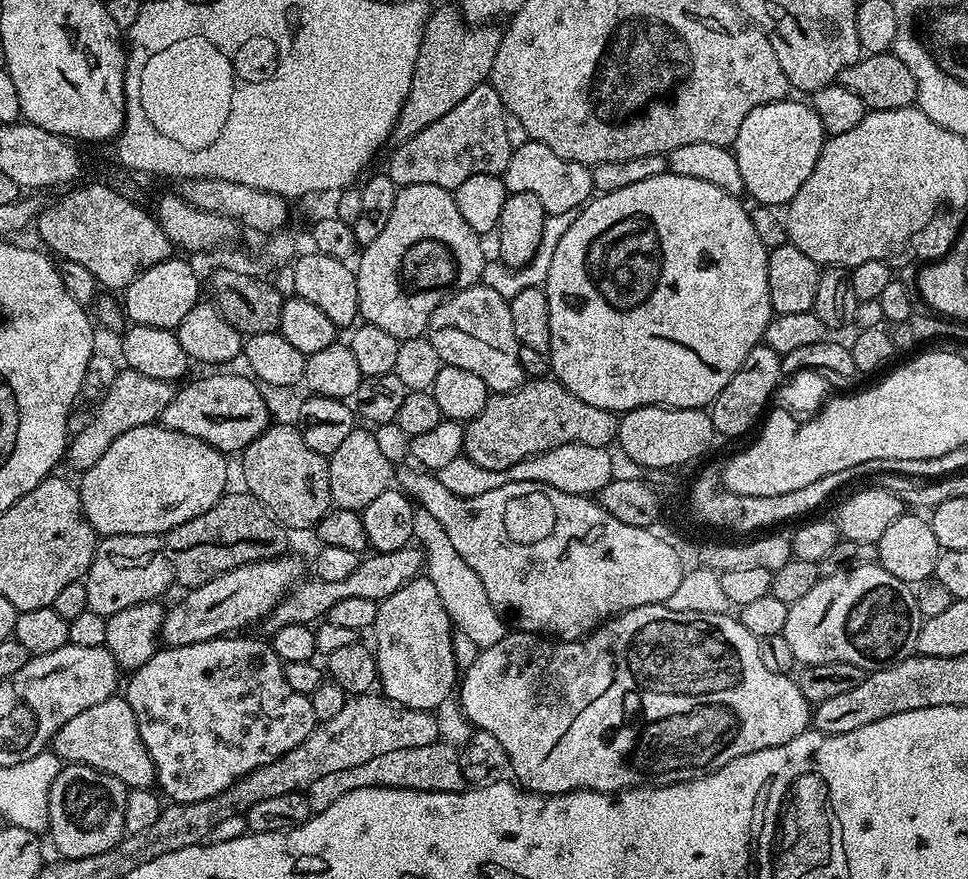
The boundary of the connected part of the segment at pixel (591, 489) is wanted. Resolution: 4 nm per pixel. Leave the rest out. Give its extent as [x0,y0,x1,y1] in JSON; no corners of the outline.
[438,444,614,496]

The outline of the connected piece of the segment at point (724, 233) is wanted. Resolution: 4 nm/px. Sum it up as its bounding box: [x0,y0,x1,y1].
[542,174,774,414]

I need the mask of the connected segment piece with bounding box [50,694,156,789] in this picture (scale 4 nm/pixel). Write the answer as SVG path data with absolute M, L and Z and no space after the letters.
M123 695L111 696L106 702L98 702L98 706L90 706L90 710L82 710L82 714L74 714L70 722L66 722L52 735L51 751L69 764L85 764L94 766L106 774L114 774L129 789L152 788L156 784L156 767L142 742L142 734L138 734L138 722L134 718L134 710L130 710L127 699Z

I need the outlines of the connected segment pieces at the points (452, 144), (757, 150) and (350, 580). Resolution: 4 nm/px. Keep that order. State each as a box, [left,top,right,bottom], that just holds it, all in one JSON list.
[[386,83,512,190],[734,98,826,206],[266,546,425,630]]

